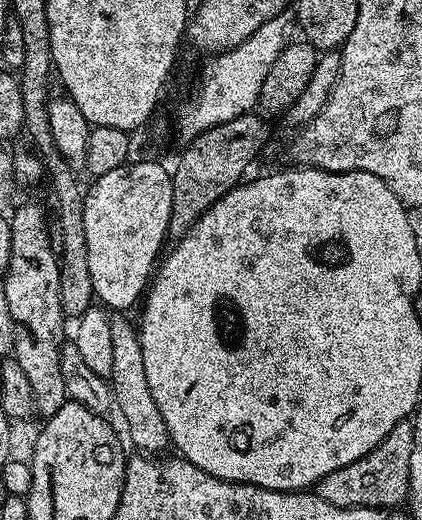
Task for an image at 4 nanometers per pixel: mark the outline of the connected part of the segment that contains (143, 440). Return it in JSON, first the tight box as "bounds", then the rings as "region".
{"bounds":[110,315,169,454],"region":[[[110,315],[110,332],[114,337],[114,366],[110,383],[115,407],[120,408],[120,416],[124,419],[124,428],[128,431],[127,443],[136,447],[140,454],[160,454],[169,447],[166,421],[158,411],[158,402],[154,402],[154,394],[150,394],[150,382],[146,382],[146,366],[142,366],[142,346],[137,325],[127,320],[127,315]]]}

